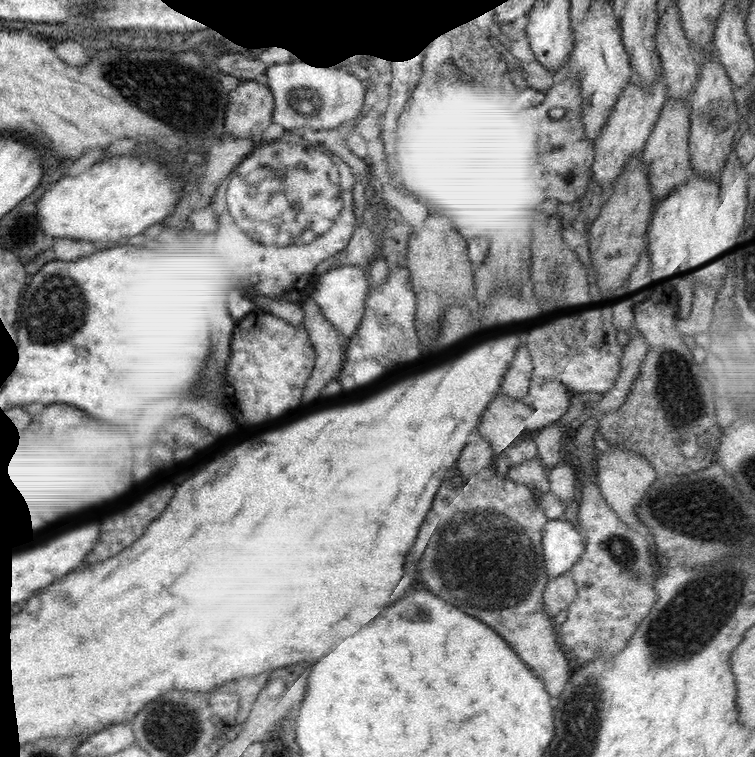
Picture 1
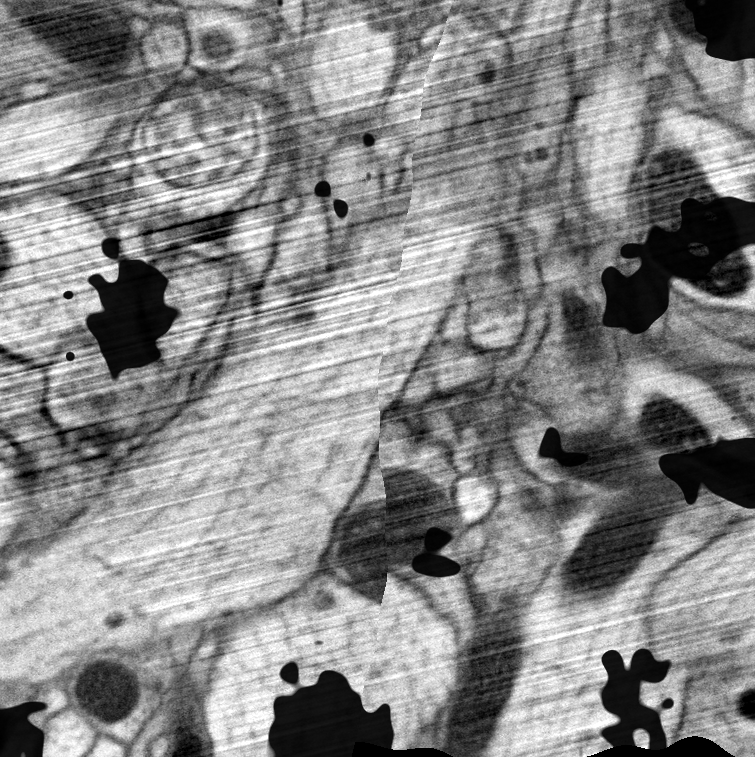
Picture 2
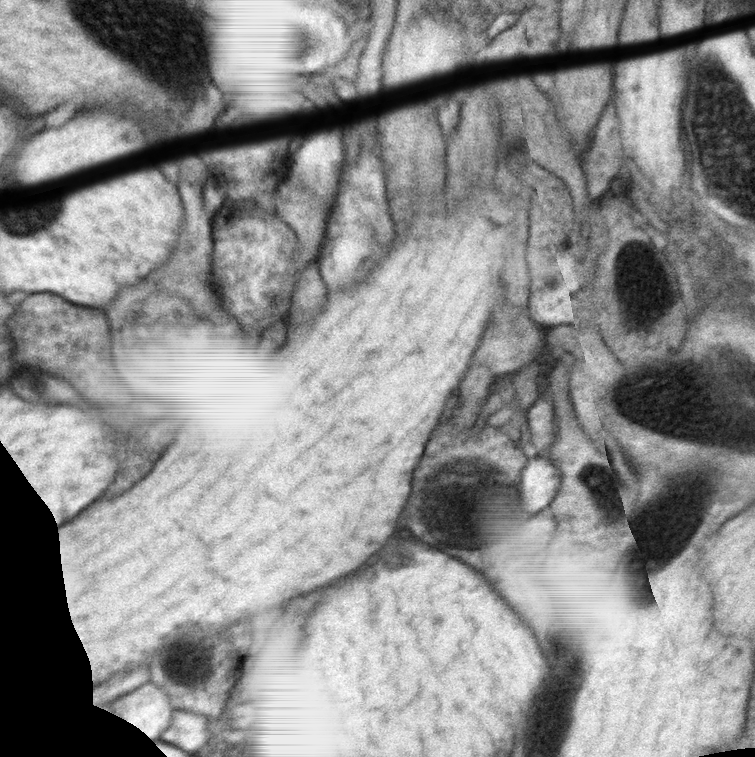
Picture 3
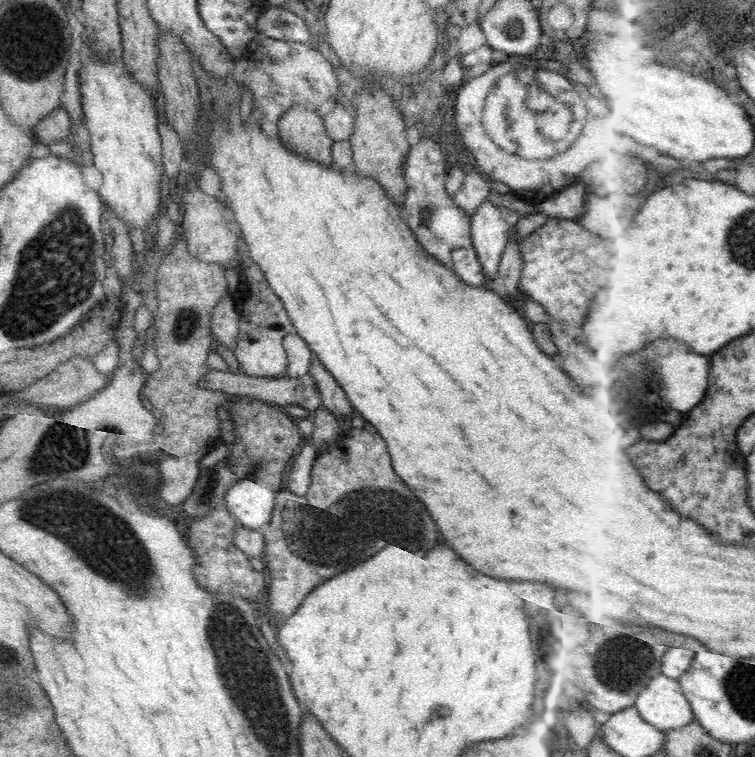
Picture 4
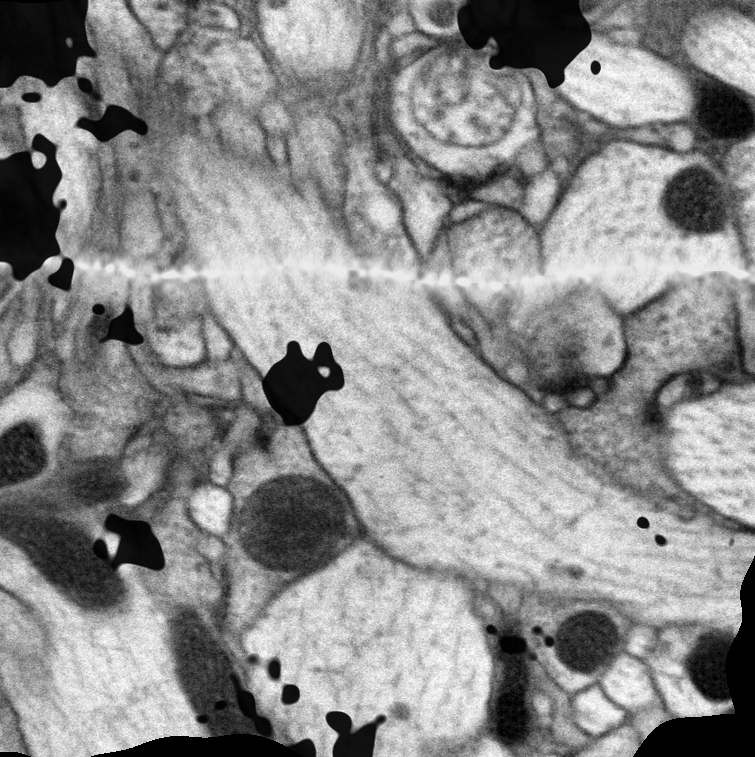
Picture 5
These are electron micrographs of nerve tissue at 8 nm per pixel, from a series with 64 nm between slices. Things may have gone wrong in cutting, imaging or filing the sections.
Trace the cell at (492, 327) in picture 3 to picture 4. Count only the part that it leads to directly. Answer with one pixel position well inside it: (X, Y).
(283, 391)

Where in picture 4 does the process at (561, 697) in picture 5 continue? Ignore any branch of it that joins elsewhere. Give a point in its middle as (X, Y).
(602, 756)

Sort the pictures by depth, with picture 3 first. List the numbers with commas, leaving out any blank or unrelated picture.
3, 1, 2, 5, 4

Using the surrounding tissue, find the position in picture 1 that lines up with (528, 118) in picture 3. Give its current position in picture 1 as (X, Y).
(560, 281)

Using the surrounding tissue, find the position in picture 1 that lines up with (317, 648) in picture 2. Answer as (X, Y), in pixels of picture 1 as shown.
(412, 663)

